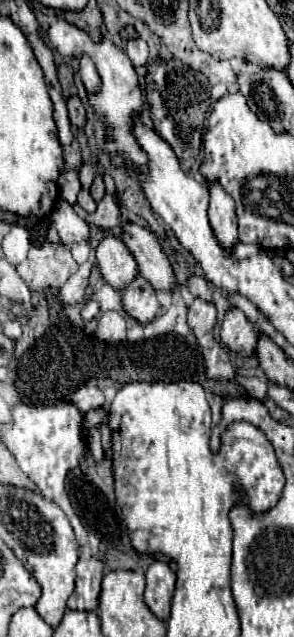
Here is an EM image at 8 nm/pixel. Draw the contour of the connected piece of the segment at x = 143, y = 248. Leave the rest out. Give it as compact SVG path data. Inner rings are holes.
M127 224L123 228L123 242L139 264L139 276L143 276L155 290L173 292L177 284L175 270L155 234L137 224Z

